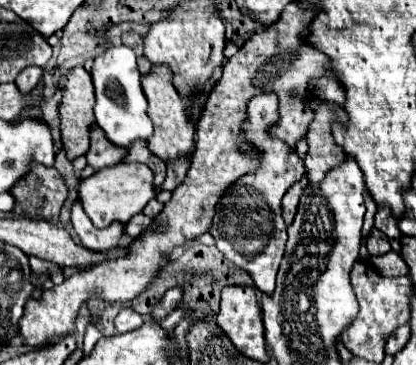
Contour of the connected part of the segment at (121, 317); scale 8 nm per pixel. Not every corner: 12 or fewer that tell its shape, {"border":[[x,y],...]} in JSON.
{"border":[[135,310],[115,316],[117,332],[131,332],[143,324]]}

